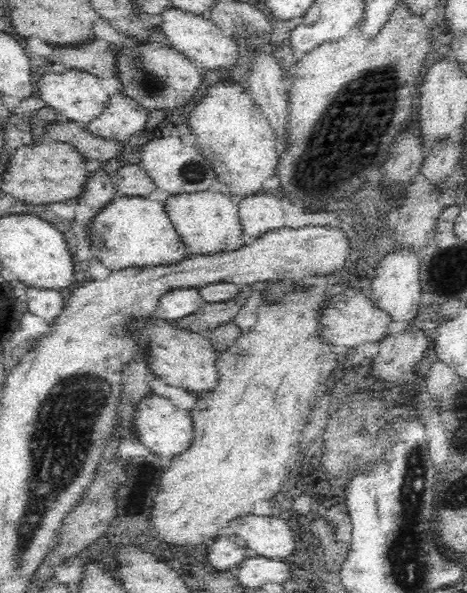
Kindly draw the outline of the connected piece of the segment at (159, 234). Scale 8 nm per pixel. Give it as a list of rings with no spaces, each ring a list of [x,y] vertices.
[[[96,166],[83,193],[78,196],[75,222],[82,226],[88,251],[110,272],[173,265],[188,257],[186,245],[172,224],[164,201],[118,195],[111,177]]]

